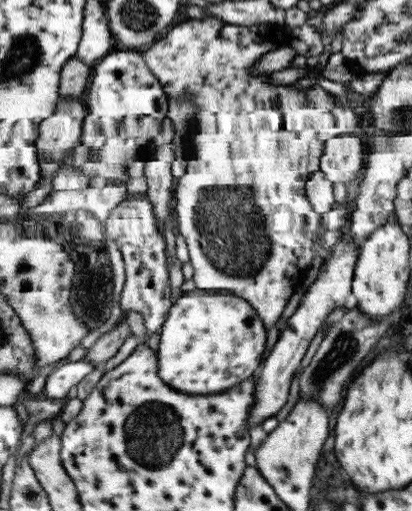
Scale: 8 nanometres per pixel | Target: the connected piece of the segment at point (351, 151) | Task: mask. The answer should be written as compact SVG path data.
M358 134L330 138L321 157L321 172L331 182L352 182L360 177L366 164L364 140Z

